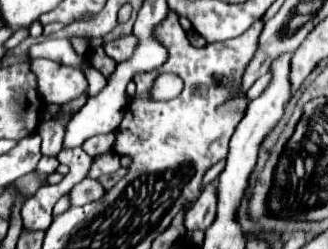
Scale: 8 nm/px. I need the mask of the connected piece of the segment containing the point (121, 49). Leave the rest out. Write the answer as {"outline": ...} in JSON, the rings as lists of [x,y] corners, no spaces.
{"outline":[[[131,34],[118,38],[118,40],[114,40],[114,42],[104,44],[104,52],[112,52],[112,56],[110,56],[110,58],[118,62],[118,56],[120,56],[120,60],[124,60],[128,54],[132,54],[132,52],[134,52],[137,43],[137,38]]]}

